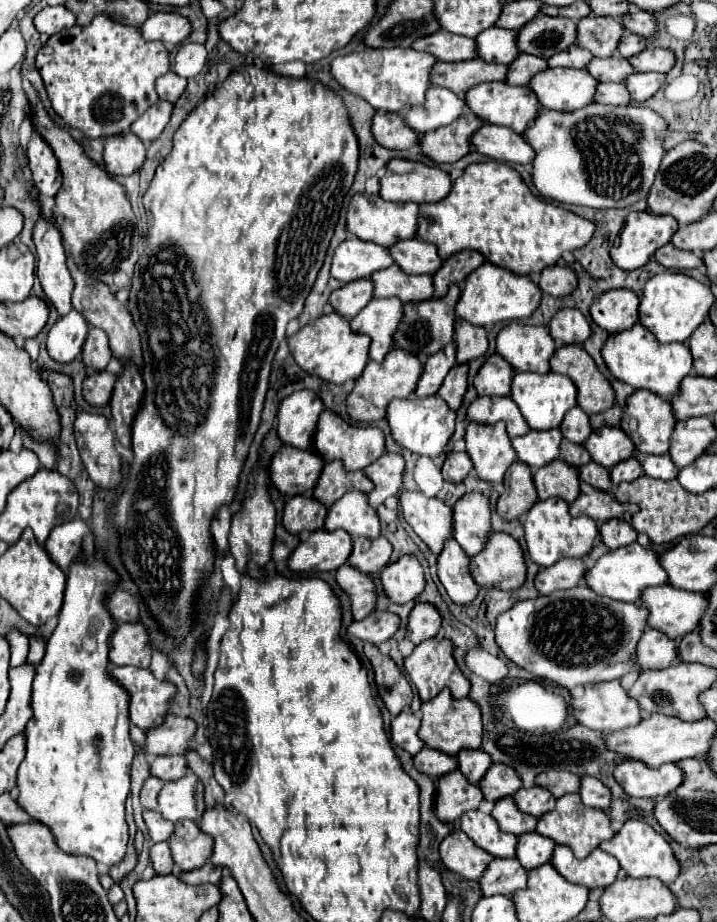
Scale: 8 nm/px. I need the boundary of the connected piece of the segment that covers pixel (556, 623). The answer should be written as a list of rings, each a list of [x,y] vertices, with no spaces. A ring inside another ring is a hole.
[[[577,585],[573,589],[555,591],[551,595],[539,595],[537,599],[527,599],[515,603],[511,611],[505,611],[497,619],[495,627],[495,643],[505,653],[509,661],[519,665],[521,669],[529,671],[533,677],[553,681],[561,687],[579,687],[597,681],[611,681],[619,679],[629,671],[637,671],[633,659],[635,645],[639,635],[647,627],[647,611],[635,603],[613,601],[607,597],[599,597],[587,585]]]

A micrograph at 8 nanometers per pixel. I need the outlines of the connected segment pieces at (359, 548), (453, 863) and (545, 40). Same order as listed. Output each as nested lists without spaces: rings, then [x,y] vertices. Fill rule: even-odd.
[[[351,537],[351,541],[353,541],[353,551],[349,557],[349,565],[367,575],[375,575],[379,569],[387,565],[391,557],[391,543],[387,539]]]
[[[459,827],[443,839],[439,855],[447,869],[473,881],[479,881],[485,867],[493,861],[493,855],[479,849]]]
[[[539,13],[517,33],[517,47],[521,53],[539,55],[549,59],[551,55],[565,51],[575,43],[577,25],[565,17],[547,17]]]

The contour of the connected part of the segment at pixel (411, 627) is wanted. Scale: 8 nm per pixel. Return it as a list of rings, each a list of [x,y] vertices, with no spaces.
[[[417,603],[409,613],[407,623],[407,637],[419,645],[425,639],[433,639],[441,629],[441,615],[429,603]]]

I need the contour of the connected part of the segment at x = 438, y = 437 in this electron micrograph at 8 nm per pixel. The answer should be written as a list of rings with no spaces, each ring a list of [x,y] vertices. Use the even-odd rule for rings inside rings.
[[[429,395],[429,397],[407,397],[407,399],[393,399],[387,405],[387,415],[385,415],[391,435],[395,443],[399,443],[403,449],[409,449],[415,455],[425,455],[425,457],[437,457],[443,453],[449,437],[453,435],[455,429],[455,413],[443,403],[439,395]]]

